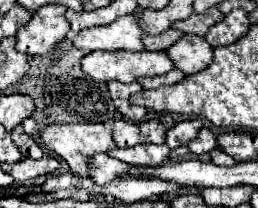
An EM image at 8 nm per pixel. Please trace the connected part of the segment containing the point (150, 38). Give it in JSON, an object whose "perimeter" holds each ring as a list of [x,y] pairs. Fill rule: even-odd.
{"perimeter":[[[168,29],[168,31],[160,33],[160,35],[146,35],[144,37],[144,47],[148,51],[164,51],[172,43],[176,43],[180,37],[182,37],[182,33],[176,31],[176,29]]]}

